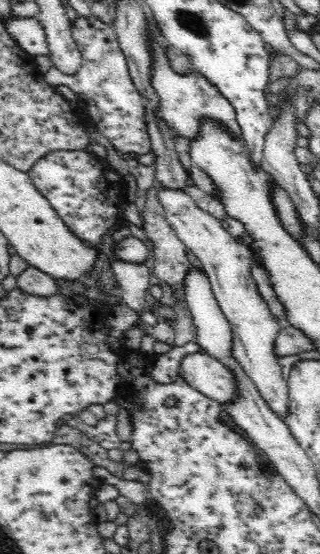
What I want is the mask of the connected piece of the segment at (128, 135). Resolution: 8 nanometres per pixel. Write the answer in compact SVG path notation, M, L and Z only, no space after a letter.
M78 16L71 23L71 34L82 64L75 74L62 73L54 67L41 78L50 85L66 85L79 96L81 109L104 113L110 121L100 118L100 127L110 127L107 140L126 155L148 161L151 157L151 139L144 123L143 97L136 89L129 74L126 57L119 46L117 33L113 24L102 22L95 16Z

